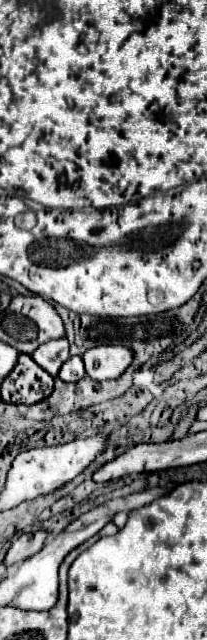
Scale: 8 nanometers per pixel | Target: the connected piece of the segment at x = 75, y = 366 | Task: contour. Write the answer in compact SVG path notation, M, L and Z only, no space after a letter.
M71 357L69 361L65 361L65 365L61 367L61 373L59 373L59 377L63 381L71 381L71 383L79 381L83 375L85 375L85 367L83 367L81 357Z

